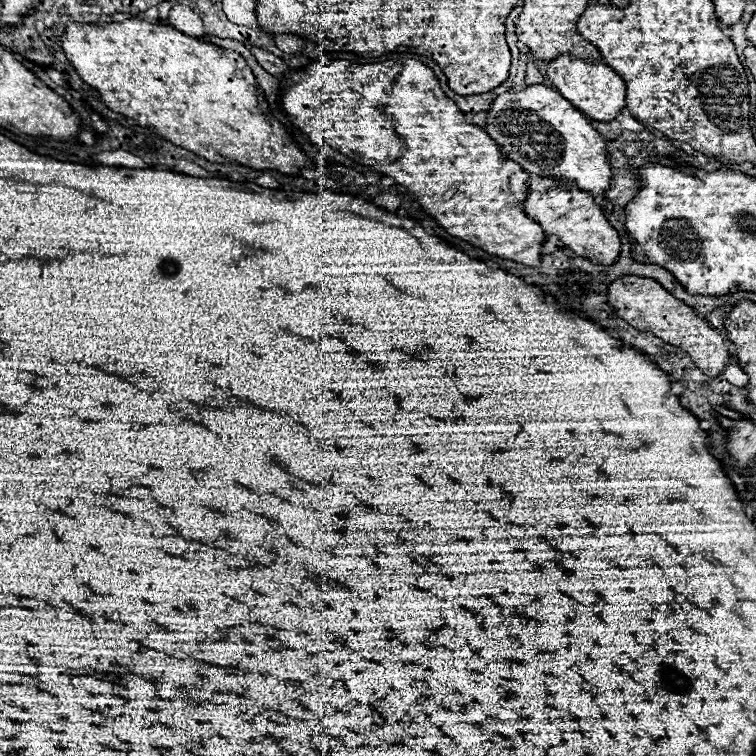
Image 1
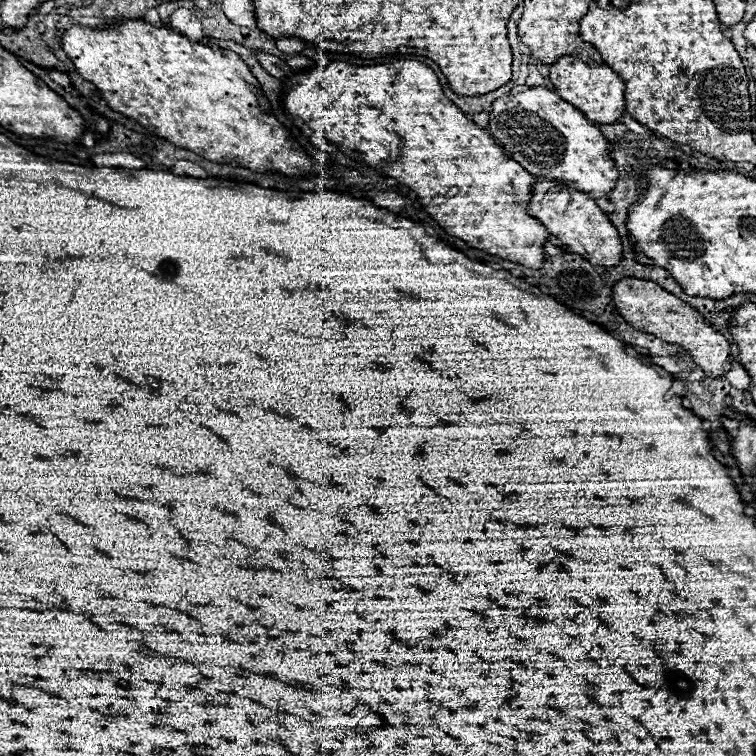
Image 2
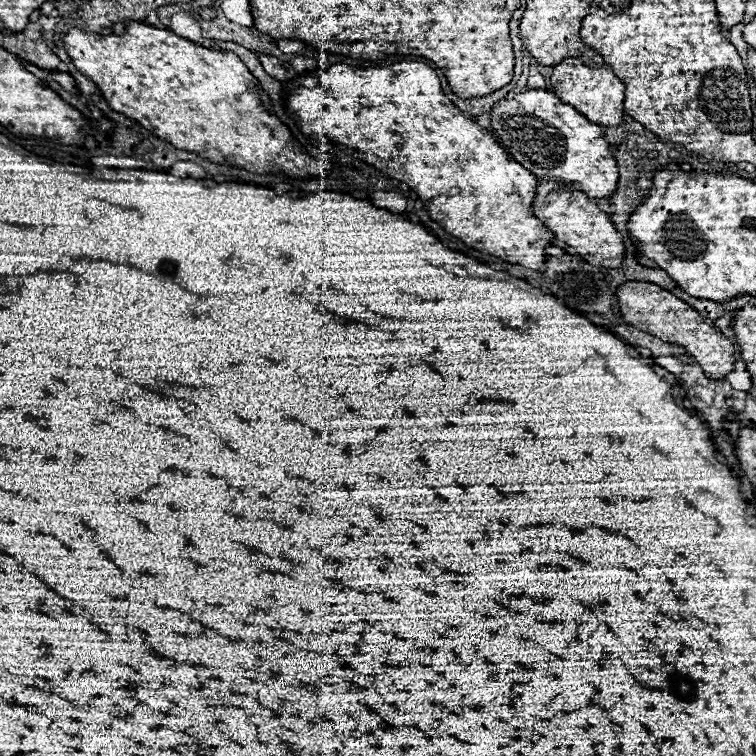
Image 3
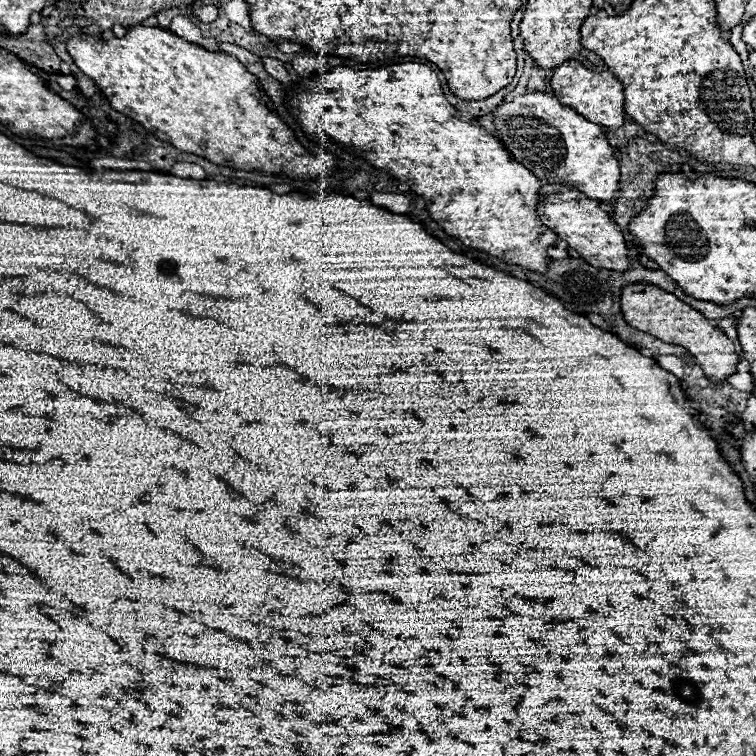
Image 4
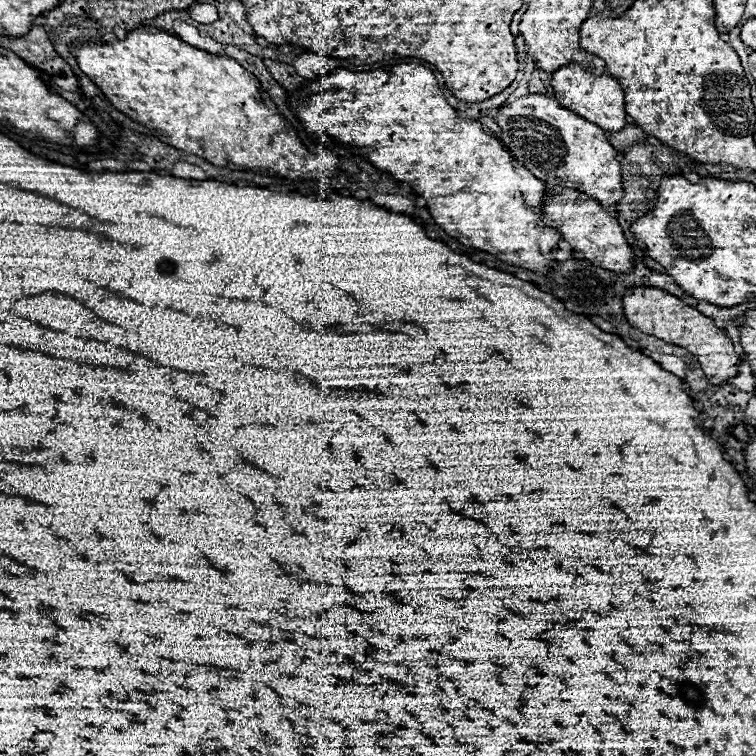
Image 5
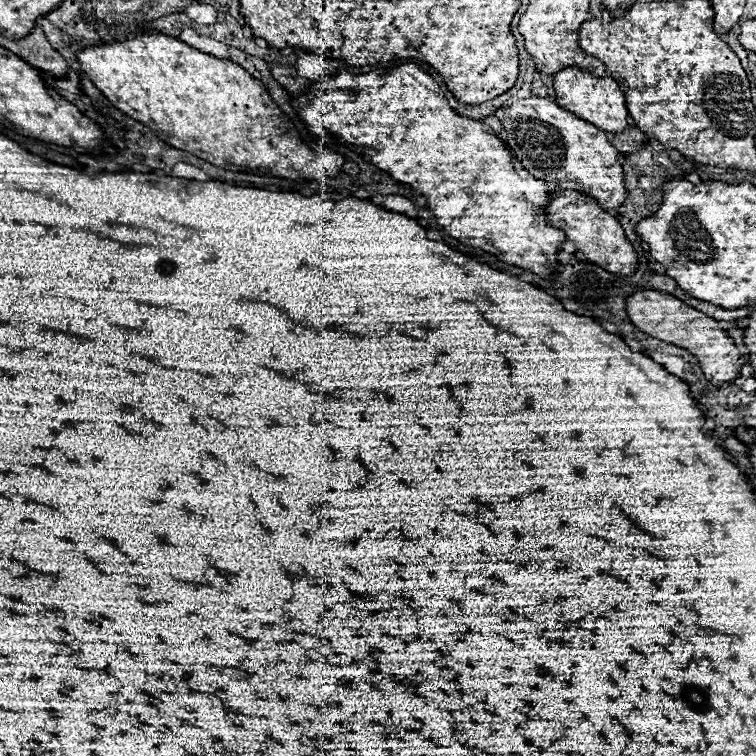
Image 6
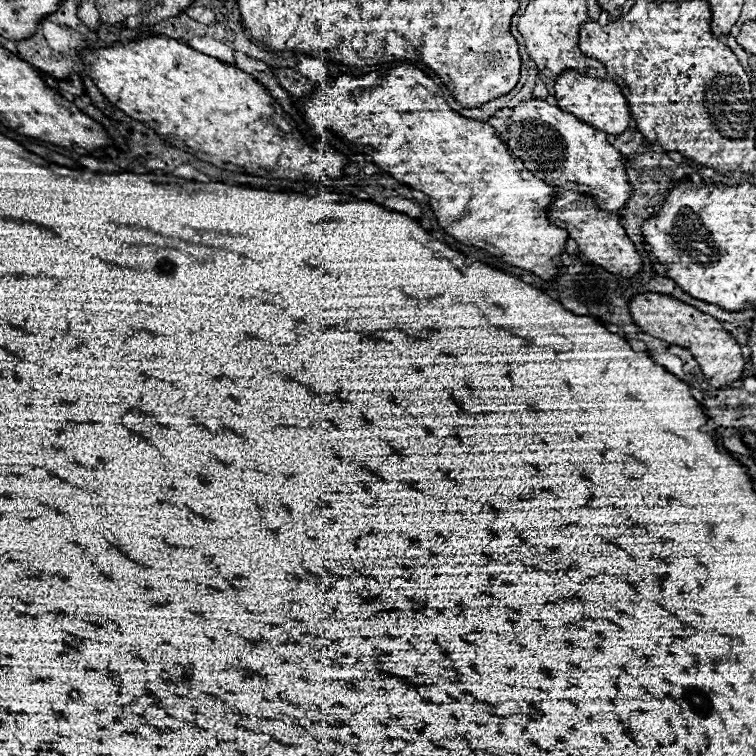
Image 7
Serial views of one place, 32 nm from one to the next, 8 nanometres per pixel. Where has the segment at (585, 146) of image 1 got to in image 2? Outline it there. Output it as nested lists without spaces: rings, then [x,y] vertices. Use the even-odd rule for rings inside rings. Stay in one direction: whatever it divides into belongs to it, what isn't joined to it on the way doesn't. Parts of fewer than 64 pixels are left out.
[[[532,86],[524,92],[504,94],[494,100],[488,132],[524,170],[546,180],[576,182],[578,190],[592,198],[606,196],[616,182],[616,168],[610,160],[608,142],[602,132],[572,104],[564,102],[554,90]]]

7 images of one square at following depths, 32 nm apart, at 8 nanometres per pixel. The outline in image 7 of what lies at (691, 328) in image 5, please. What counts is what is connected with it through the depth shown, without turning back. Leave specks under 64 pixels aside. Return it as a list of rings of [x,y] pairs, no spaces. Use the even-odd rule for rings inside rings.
[[[644,292],[640,296],[634,296],[628,302],[628,310],[630,310],[634,324],[640,326],[646,334],[690,350],[690,354],[698,360],[706,380],[714,388],[728,386],[734,380],[742,378],[744,358],[740,352],[740,346],[730,336],[730,332],[722,328],[722,322],[718,322],[716,318],[712,318],[712,316],[708,316],[708,314],[704,314],[704,312],[700,312],[700,310],[696,310],[696,308],[692,308],[672,296],[658,294],[658,292]]]

